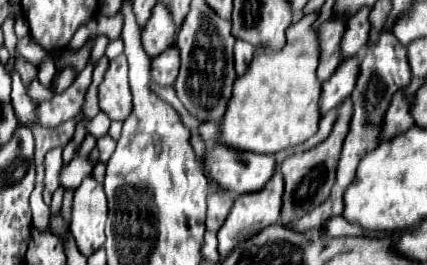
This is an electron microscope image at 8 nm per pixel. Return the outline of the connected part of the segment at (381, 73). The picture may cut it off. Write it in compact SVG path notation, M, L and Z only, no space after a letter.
M385 31L381 33L379 41L365 53L361 67L359 67L359 77L357 77L357 85L351 93L351 101L353 101L353 119L351 119L351 129L349 135L343 143L343 153L339 159L339 167L337 167L337 183L331 189L331 195L327 197L325 203L321 203L321 207L317 207L315 211L311 211L309 215L305 215L303 219L291 223L293 229L297 231L307 231L307 229L319 229L323 225L323 221L331 215L341 215L343 211L343 191L345 187L353 181L355 177L355 169L361 161L361 157L373 149L379 143L379 127L381 127L381 119L387 111L387 105L391 101L391 95L403 87L407 87L411 81L411 71L409 71L409 59L405 55L405 47L401 43L397 43L397 39Z

